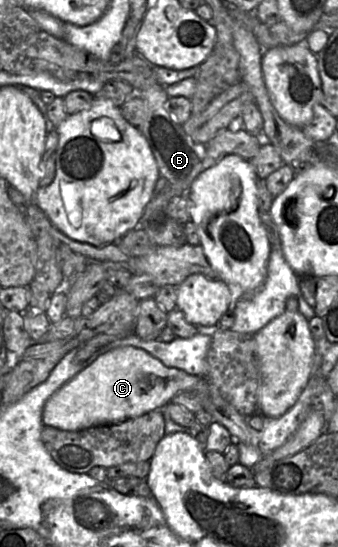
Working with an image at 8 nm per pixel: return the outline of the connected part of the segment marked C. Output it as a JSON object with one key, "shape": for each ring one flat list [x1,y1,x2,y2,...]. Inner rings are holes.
{"shape":[[133,346,118,347,100,355,94,362,62,385,46,402,42,420,44,425,66,431,118,424,152,410,164,408,181,391,189,391,197,395,203,409,212,415,213,421,223,424,238,442,259,447,262,439,261,431,252,428,247,422,247,417,229,403,207,377,191,375,184,370,167,367,146,350]]}

